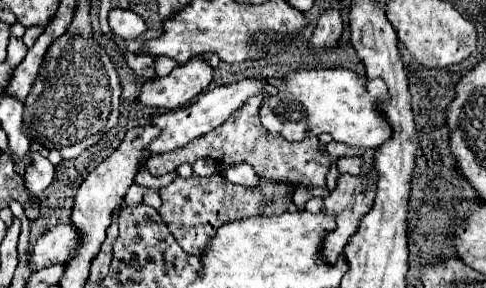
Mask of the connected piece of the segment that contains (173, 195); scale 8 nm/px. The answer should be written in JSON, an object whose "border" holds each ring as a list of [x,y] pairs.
{"border":[[[215,173],[211,177],[177,177],[173,183],[161,189],[161,199],[163,205],[159,209],[161,219],[171,231],[171,213],[175,217],[175,239],[183,247],[183,251],[191,255],[201,255],[203,247],[209,243],[211,237],[215,237],[217,227],[235,221],[235,219],[245,219],[253,215],[279,215],[285,213],[285,203],[291,201],[295,187],[283,185],[283,183],[265,183],[261,179],[259,187],[249,189],[241,187],[235,183],[229,183],[223,175]]]}

